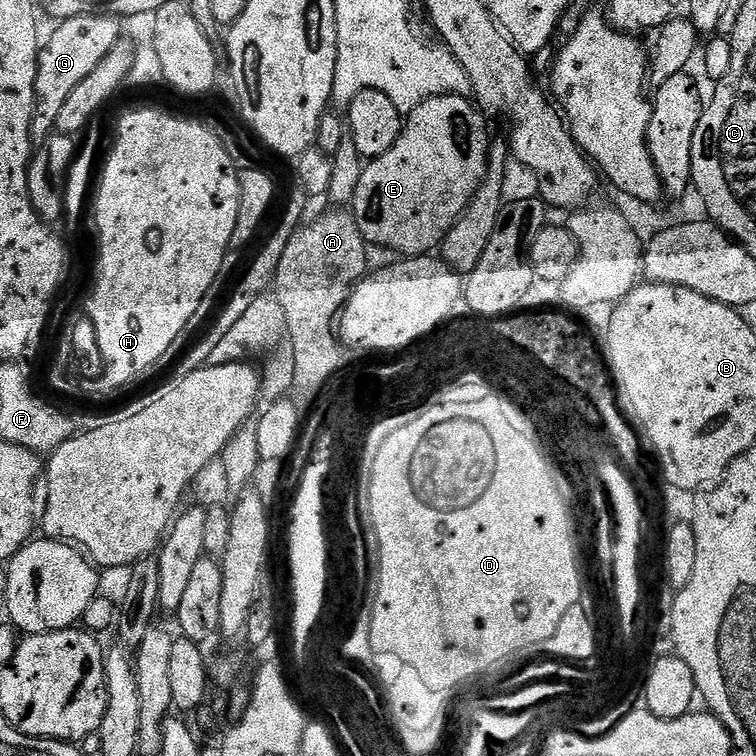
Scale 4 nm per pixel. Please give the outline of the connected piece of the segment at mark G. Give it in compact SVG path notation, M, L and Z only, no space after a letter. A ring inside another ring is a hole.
M79 16L61 21L41 47L35 70L35 108L31 120L33 147L40 147L55 129L58 113L70 93L88 77L102 60L120 42L121 21L113 16Z

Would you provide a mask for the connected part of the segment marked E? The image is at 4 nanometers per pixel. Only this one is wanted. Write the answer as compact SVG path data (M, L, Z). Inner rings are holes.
M435 96L426 102L422 102L422 106L418 106L412 112L407 113L404 129L400 132L398 142L394 142L394 146L390 146L390 150L386 150L386 154L382 154L377 160L371 161L365 167L362 178L358 182L358 190L350 205L350 213L356 220L357 228L369 245L377 244L380 248L389 248L392 252L400 252L396 254L401 257L411 258L431 253L443 241L444 235L452 229L456 219L464 213L470 198L474 198L478 186L484 181L484 176L488 173L489 145L486 140L484 144L484 123L486 123L485 117L477 111L473 101L462 96Z

